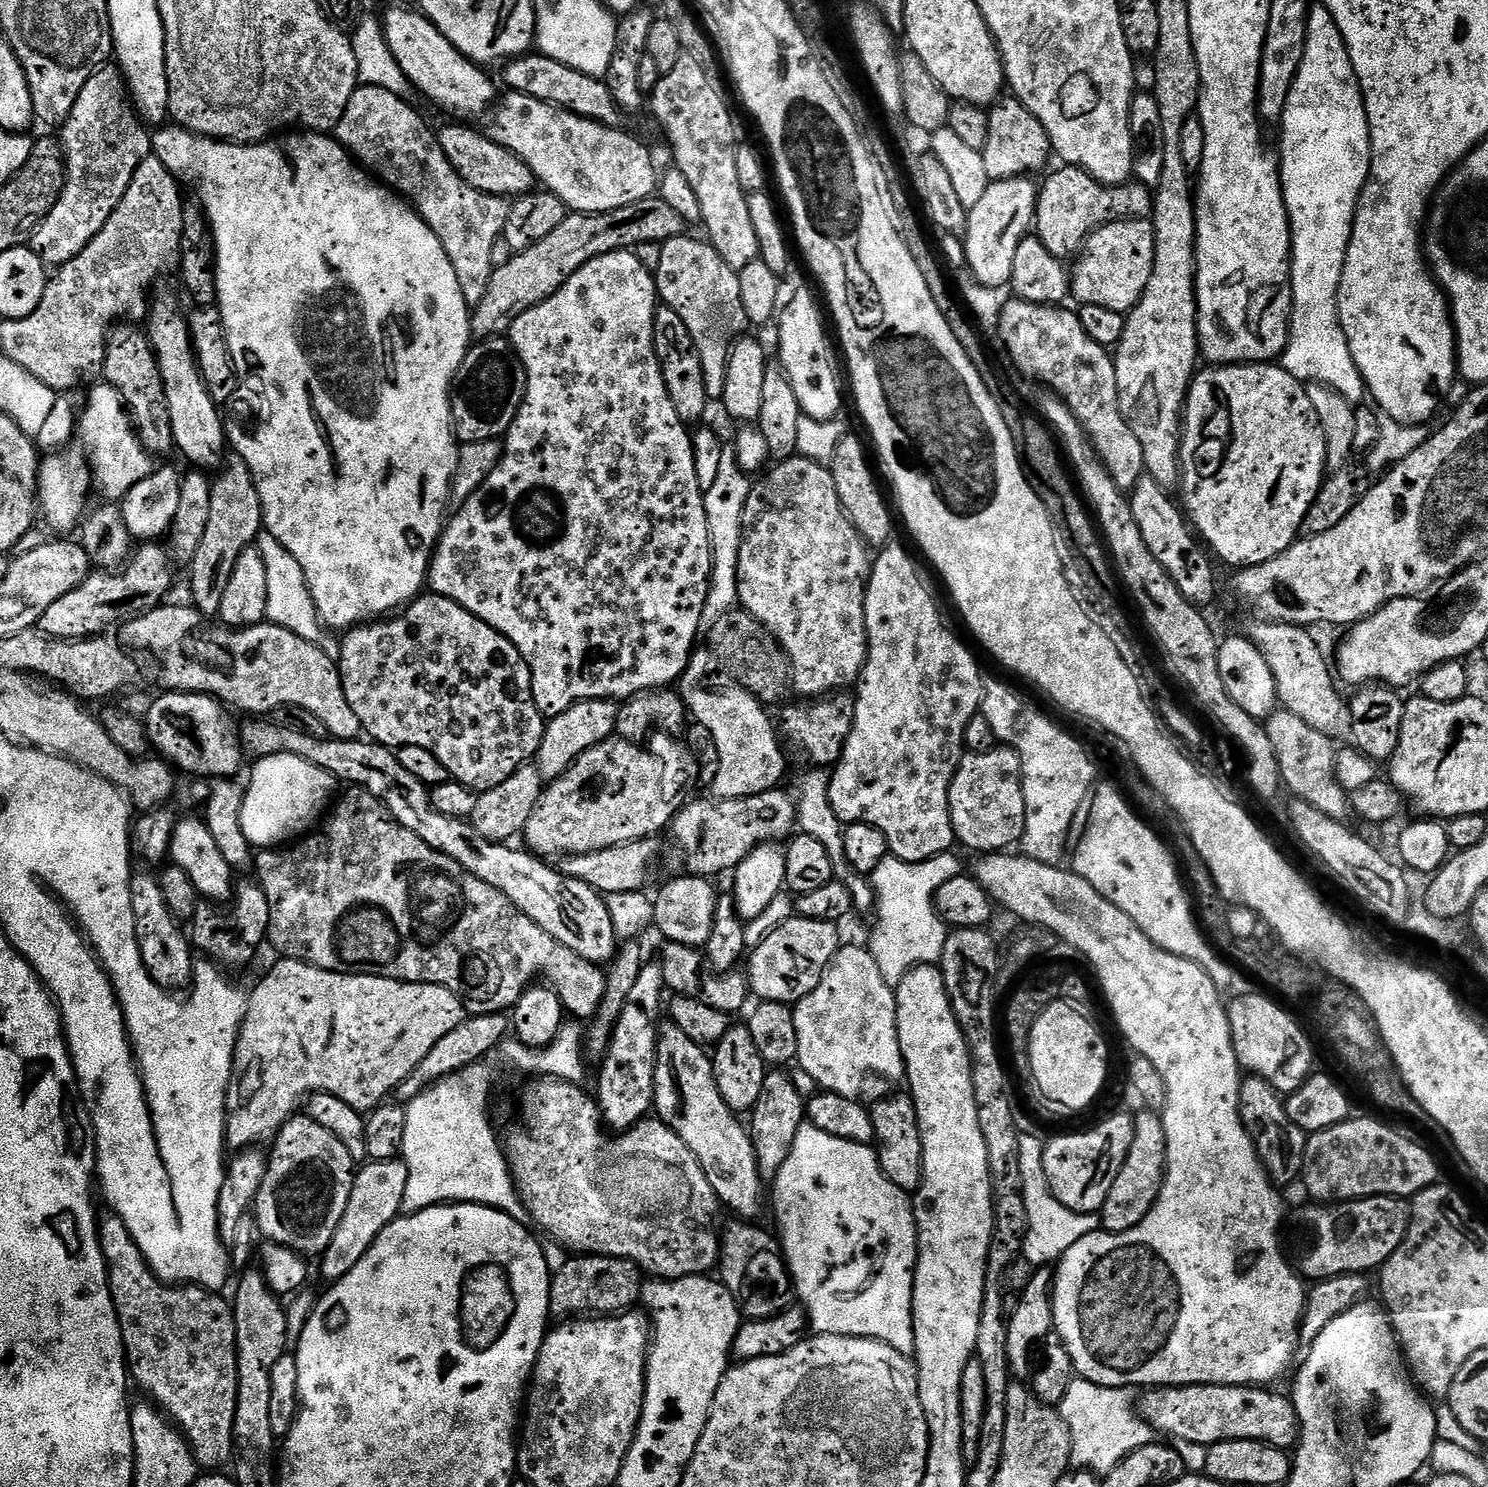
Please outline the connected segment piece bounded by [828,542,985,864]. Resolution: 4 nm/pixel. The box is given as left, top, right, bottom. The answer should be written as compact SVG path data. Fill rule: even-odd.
M897 542L889 543L879 549L880 556L871 561L868 573L868 589L864 595L864 617L866 618L866 634L868 635L868 657L864 660L864 670L858 681L858 695L856 696L856 713L854 714L854 726L848 735L848 741L844 743L844 753L840 755L840 763L835 765L828 782L828 797L832 803L832 809L841 824L869 824L882 834L888 843L888 850L891 855L911 864L917 864L923 860L932 860L935 856L941 856L943 852L949 851L957 843L956 835L952 829L950 818L950 806L948 795L952 785L952 775L956 773L956 765L962 759L965 751L964 735L966 734L966 722L974 718L981 711L984 702L985 677L980 676L980 668L972 657L972 652L944 625L940 617L940 608L936 605L934 597L928 593L912 556Z

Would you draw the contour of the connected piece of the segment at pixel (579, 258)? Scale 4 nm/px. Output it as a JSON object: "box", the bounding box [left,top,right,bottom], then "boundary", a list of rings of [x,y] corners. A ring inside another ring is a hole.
{"box":[471,194,686,341],"boundary":[[[656,194],[647,196],[642,202],[630,202],[630,206],[618,206],[618,210],[565,214],[561,224],[549,236],[542,238],[542,242],[511,255],[507,263],[493,267],[490,284],[482,302],[478,302],[471,309],[472,335],[477,341],[503,337],[512,328],[512,323],[522,314],[526,314],[526,310],[530,310],[535,304],[540,304],[546,298],[553,296],[577,270],[586,266],[586,262],[602,254],[636,250],[639,249],[639,244],[659,246],[665,240],[673,240],[685,235],[685,232],[686,225],[683,218]]]}

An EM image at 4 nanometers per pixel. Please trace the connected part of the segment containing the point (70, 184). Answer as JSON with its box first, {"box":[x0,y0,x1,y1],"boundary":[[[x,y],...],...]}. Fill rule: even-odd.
{"box":[30,64,152,266],"boundary":[[[114,64],[101,65],[92,73],[78,94],[78,101],[71,108],[67,122],[61,125],[60,132],[61,148],[64,149],[65,157],[64,189],[54,210],[50,210],[48,217],[36,227],[30,241],[32,252],[38,254],[45,266],[65,264],[82,254],[82,250],[86,250],[98,230],[106,226],[106,218],[114,214],[118,202],[122,202],[122,194],[126,194],[126,186],[130,186],[130,178],[134,178],[138,162],[142,162],[152,152],[151,133],[136,114],[120,69]]]}

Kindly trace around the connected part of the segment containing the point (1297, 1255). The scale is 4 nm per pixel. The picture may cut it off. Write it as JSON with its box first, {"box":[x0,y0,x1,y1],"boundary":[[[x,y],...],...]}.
{"box":[1290,1196,1410,1282],"boundary":[[[1364,1196],[1361,1200],[1346,1200],[1343,1204],[1329,1204],[1325,1206],[1319,1202],[1312,1202],[1309,1203],[1309,1205],[1309,1208],[1302,1209],[1296,1216],[1296,1229],[1292,1232],[1292,1248],[1290,1244],[1290,1256],[1294,1261],[1294,1267],[1296,1271],[1300,1273],[1301,1277],[1308,1282],[1329,1280],[1335,1276],[1341,1276],[1342,1274],[1354,1274],[1355,1272],[1368,1274],[1371,1273],[1371,1268],[1373,1268],[1373,1270],[1383,1268],[1384,1264],[1390,1258],[1390,1254],[1394,1254],[1394,1250],[1398,1250],[1398,1246],[1402,1246],[1404,1235],[1408,1229],[1408,1213],[1410,1211],[1409,1205],[1401,1202],[1394,1196]]]}

